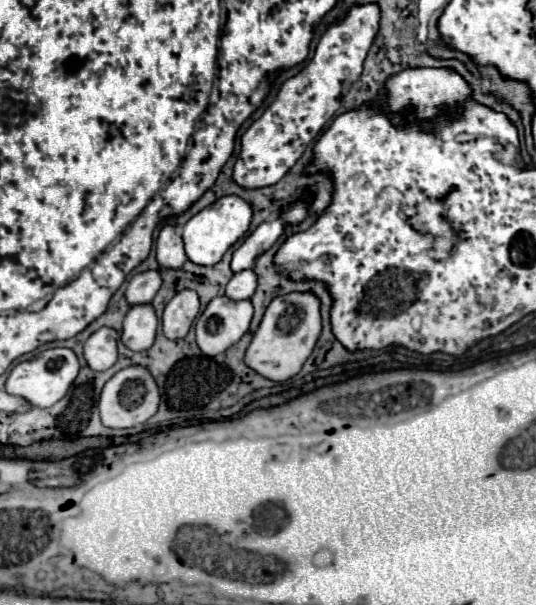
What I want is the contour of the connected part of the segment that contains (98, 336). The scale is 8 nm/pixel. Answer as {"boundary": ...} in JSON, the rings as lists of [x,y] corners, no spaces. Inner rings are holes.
{"boundary":[[[100,328],[96,330],[86,342],[84,342],[84,360],[92,370],[108,370],[116,358],[118,334],[112,328]]]}

